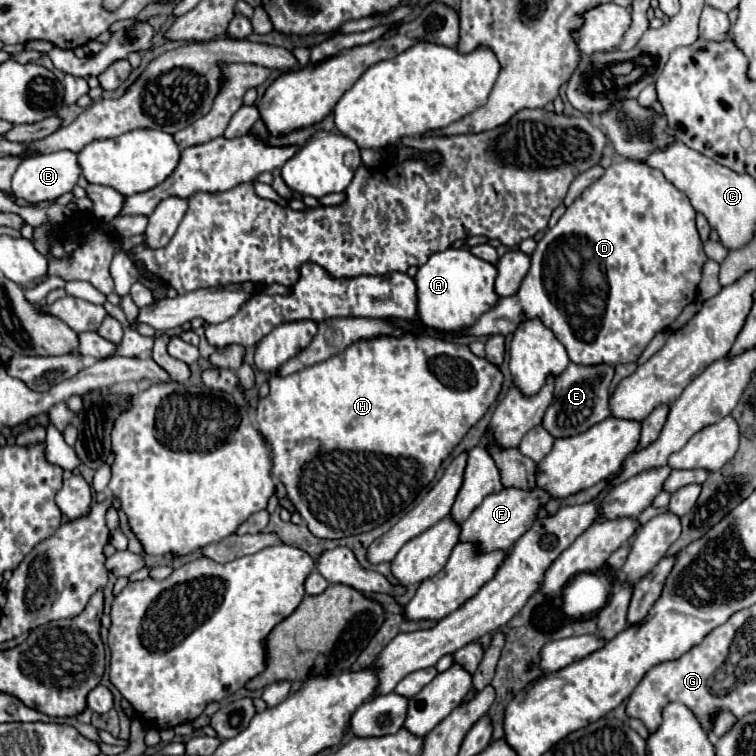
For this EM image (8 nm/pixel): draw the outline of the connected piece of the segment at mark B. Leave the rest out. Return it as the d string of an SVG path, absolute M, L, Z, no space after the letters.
M59 150L51 154L39 154L25 158L13 174L13 194L27 202L41 202L41 200L55 200L65 192L71 192L81 176L81 166L77 164L77 154L69 150Z

